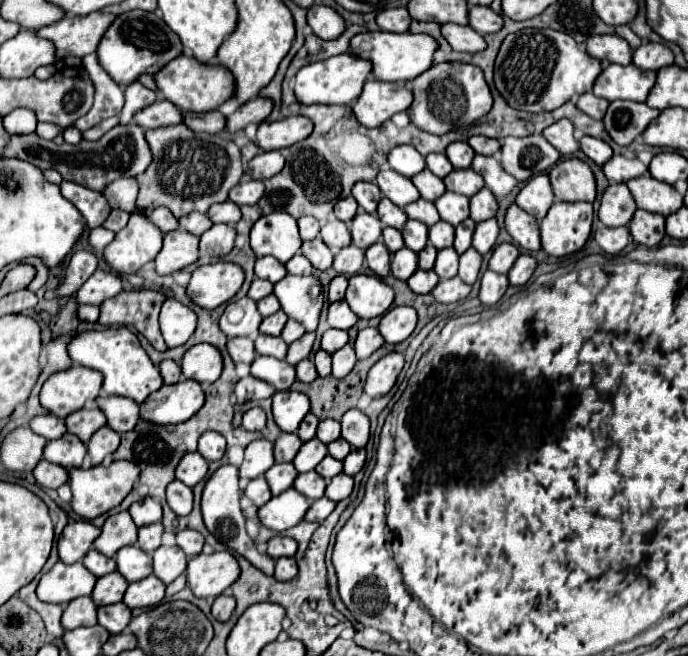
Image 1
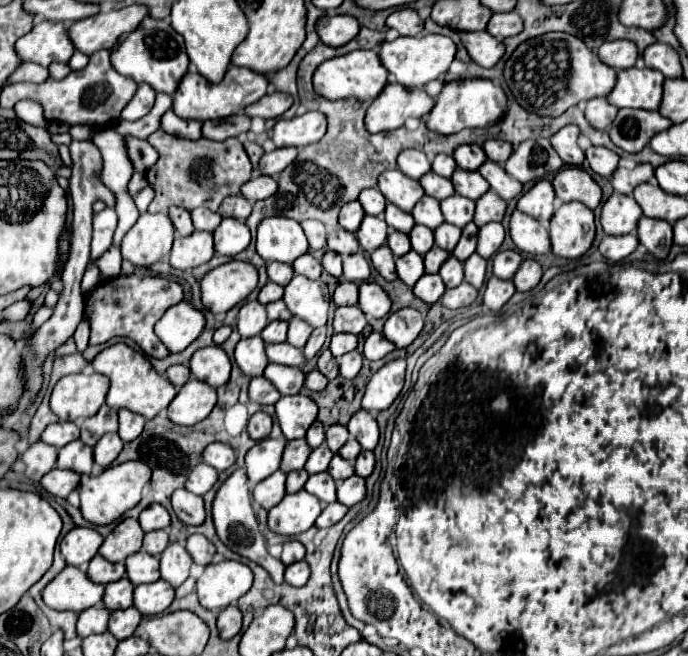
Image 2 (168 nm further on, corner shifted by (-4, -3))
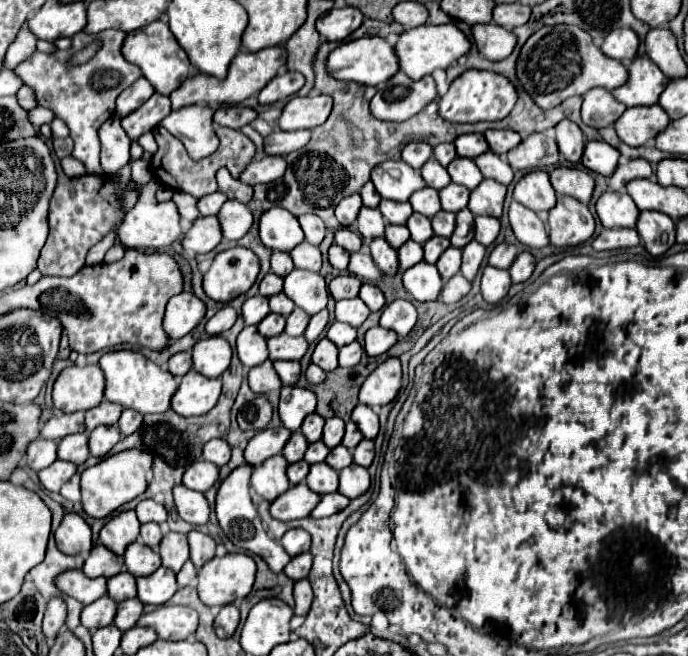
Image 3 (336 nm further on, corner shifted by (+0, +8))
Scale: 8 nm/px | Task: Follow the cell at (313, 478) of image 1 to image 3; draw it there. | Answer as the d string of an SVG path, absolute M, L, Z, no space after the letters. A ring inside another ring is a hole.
M313 464L307 476L307 486L317 494L329 494L339 488L339 472L333 470L329 464Z

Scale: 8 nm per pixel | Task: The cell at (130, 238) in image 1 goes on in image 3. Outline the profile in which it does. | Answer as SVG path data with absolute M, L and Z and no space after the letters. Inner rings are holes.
M153 176L149 180L149 184L145 184L141 188L141 194L137 198L137 204L127 212L121 228L117 230L117 236L121 240L121 244L125 248L137 248L137 250L167 250L175 240L183 238L183 230L181 230L181 216L177 212L177 206L173 200L169 202L157 202L155 193L160 184Z

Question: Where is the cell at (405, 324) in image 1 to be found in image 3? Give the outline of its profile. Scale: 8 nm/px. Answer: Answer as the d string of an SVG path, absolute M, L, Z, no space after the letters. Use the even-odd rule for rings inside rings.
M395 300L385 306L381 316L381 326L395 330L399 336L407 336L417 322L417 310L409 300Z

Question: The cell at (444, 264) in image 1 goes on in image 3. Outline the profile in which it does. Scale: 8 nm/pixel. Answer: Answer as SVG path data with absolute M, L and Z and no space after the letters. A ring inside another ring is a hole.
M449 246L447 252L443 252L443 256L437 260L437 268L441 278L447 282L451 276L455 276L461 268L461 250Z

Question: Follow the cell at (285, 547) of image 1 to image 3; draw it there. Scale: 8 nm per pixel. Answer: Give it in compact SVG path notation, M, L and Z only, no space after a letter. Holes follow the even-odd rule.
M295 528L295 530L289 530L289 532L283 534L281 544L283 544L283 548L285 548L291 556L297 556L297 554L309 552L309 548L311 548L311 536L309 536L309 532L303 530L303 528Z

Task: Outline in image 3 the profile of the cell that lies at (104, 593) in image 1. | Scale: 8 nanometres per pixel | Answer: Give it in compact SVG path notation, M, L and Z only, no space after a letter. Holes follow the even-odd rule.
M119 572L107 580L107 594L115 602L123 602L137 596L137 584L135 576L129 572Z

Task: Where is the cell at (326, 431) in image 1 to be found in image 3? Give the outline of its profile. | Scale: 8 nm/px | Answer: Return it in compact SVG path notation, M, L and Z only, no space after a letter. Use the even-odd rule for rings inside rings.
M331 418L325 422L325 432L323 432L323 442L327 444L327 448L335 448L341 444L345 434L345 422L339 418Z

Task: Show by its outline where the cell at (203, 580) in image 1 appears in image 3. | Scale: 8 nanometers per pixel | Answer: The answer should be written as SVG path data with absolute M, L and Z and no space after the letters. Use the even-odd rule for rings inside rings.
M247 554L215 556L199 570L199 598L205 606L225 606L243 600L255 582L255 560Z

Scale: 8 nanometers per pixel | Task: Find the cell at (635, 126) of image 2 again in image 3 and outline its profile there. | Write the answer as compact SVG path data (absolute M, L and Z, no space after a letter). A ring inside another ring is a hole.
M637 106L627 108L615 122L617 136L629 146L645 146L663 128L667 128L669 116L661 106Z

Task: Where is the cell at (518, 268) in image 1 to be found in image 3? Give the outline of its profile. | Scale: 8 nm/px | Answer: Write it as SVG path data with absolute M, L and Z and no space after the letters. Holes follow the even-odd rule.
M521 252L521 254L515 258L515 262L511 264L511 268L509 268L511 280L513 280L515 284L517 284L517 282L525 282L525 280L533 274L533 270L535 270L535 258L533 258L533 254Z

